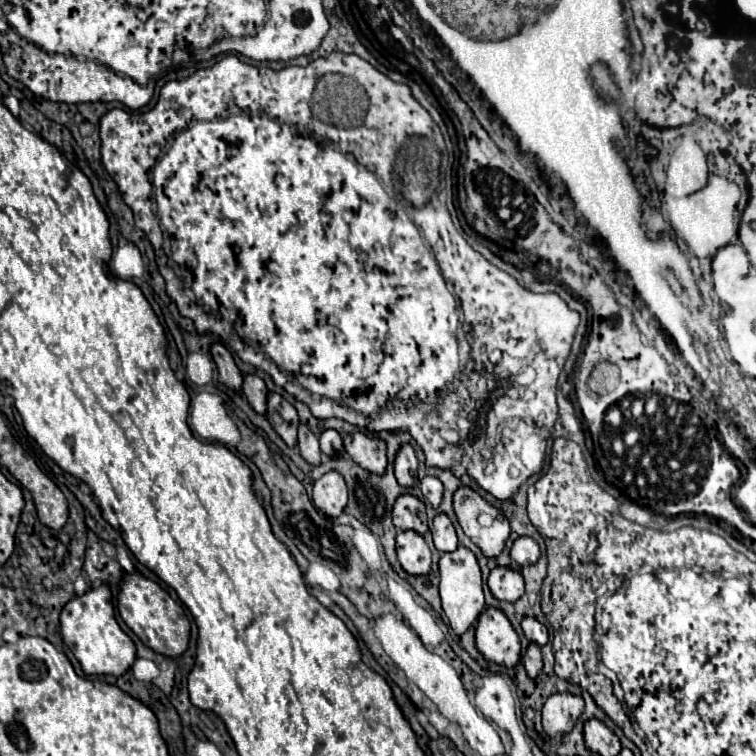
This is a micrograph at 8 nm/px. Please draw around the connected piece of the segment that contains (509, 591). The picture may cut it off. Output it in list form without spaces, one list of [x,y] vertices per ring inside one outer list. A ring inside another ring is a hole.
[[[497,566],[491,572],[487,584],[489,584],[491,594],[503,602],[517,602],[525,592],[521,574],[511,568],[503,568],[503,566]]]

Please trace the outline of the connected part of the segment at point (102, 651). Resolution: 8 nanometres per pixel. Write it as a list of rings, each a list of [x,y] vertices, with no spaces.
[[[103,584],[97,588],[91,588],[83,596],[75,596],[61,612],[61,638],[67,644],[67,648],[73,652],[73,656],[79,660],[81,670],[87,676],[121,676],[125,674],[133,662],[135,662],[135,644],[133,640],[121,630],[121,626],[115,620],[115,610],[113,610],[113,596],[111,590]]]

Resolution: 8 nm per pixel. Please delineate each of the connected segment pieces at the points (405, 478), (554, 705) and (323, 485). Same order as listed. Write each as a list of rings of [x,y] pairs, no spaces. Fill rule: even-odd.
[[[405,444],[397,452],[395,476],[397,476],[399,486],[415,488],[419,484],[419,478],[417,478],[417,456],[415,456],[415,450],[411,448],[411,444]]]
[[[553,694],[543,706],[543,730],[547,736],[563,736],[575,728],[575,722],[585,712],[581,696]]]
[[[331,470],[329,474],[321,476],[313,486],[313,504],[327,514],[329,518],[341,516],[347,506],[347,486],[341,474]]]

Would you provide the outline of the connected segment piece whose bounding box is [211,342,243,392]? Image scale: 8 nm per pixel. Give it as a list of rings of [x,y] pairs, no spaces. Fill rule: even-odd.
[[[217,342],[217,344],[213,344],[213,348],[211,348],[211,356],[213,356],[213,360],[215,360],[215,364],[217,364],[217,370],[219,370],[219,382],[225,384],[227,388],[235,390],[235,392],[241,392],[243,374],[241,374],[239,368],[235,366],[235,362],[233,362],[229,350],[227,350],[221,342]]]

